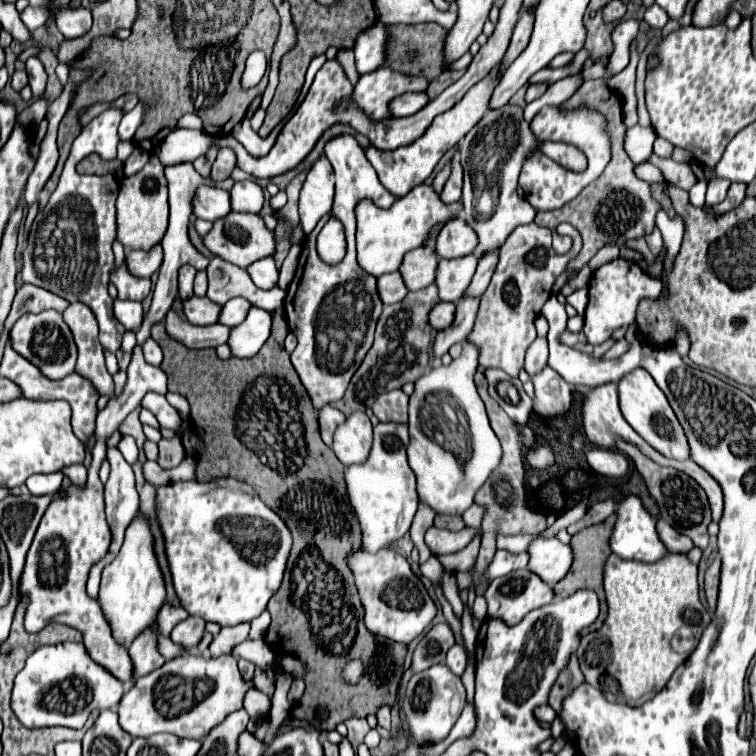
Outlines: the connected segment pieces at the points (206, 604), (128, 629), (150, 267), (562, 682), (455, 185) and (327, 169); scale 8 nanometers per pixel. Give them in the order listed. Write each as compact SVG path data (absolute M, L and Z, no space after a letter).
M232 478L170 484L164 488L164 496L158 496L156 504L166 538L172 582L182 608L186 608L188 614L202 616L206 622L218 622L220 626L236 626L260 616L268 600L278 592L290 556L292 538L280 516L272 512L248 484Z
M138 512L138 516L132 520L132 524L126 530L126 538L118 556L102 572L98 602L102 606L104 618L108 620L112 628L114 638L122 646L130 646L132 640L144 628L152 626L164 600L166 600L166 584L164 584L164 576L154 552L154 536L150 532L150 524L146 516Z
M154 246L152 252L144 250L132 250L126 254L126 268L132 272L132 276L138 278L150 278L152 272L156 272L162 264L162 246Z
M572 656L570 658L570 664L564 672L560 672L552 692L550 692L550 700L548 704L560 714L560 708L562 708L562 702L564 702L564 696L568 696L568 692L572 692L572 688L584 684L584 674L580 672L580 664L578 664L578 658Z
M452 160L452 172L450 172L440 196L448 204L454 202L454 200L460 200L460 196L462 196L462 166L460 166L460 160Z
M322 156L308 172L300 192L300 226L308 236L316 222L332 210L334 172L326 156Z

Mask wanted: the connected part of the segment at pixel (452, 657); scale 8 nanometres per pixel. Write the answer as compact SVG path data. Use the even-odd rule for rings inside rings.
M454 644L454 646L448 650L446 666L448 666L456 676L462 676L464 666L466 666L466 652L464 652L464 648L462 648L462 646Z

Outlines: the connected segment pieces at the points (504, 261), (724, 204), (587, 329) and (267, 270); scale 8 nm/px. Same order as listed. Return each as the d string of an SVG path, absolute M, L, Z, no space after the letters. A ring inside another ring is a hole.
M534 222L518 226L502 244L500 262L488 290L482 294L478 318L468 336L470 342L480 346L480 366L500 368L512 378L518 378L518 372L524 368L524 354L536 340L534 320L550 298L556 278L566 272L570 260L574 260L582 248L582 236L570 224L560 224L556 232L568 234L574 240L572 250L564 256L558 256L552 250L552 232Z
M734 182L734 184L730 184L730 190L728 190L726 200L722 200L722 202L716 204L716 206L712 206L712 210L714 210L716 214L724 214L724 212L736 208L736 206L744 200L744 196L746 196L746 186Z
M616 258L604 266L600 266L588 284L590 290L590 302L584 312L584 334L588 344L598 346L612 338L612 334L618 328L628 326L630 322L636 322L636 312L640 300L656 300L662 290L662 282L642 272L642 268L626 258Z
M262 258L262 260L254 262L254 264L250 264L246 270L248 270L252 282L254 282L258 288L270 290L270 288L278 286L278 276L280 276L280 272L278 272L278 268L276 268L274 258Z

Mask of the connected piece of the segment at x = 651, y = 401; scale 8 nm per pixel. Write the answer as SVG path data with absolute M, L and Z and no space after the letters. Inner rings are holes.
M634 370L628 376L624 376L618 382L618 392L620 392L620 410L626 418L626 422L652 446L656 452L660 452L666 458L674 460L690 460L690 448L688 448L688 438L684 436L684 430L672 412L672 406L668 404L664 392L656 386L654 378L646 370Z

